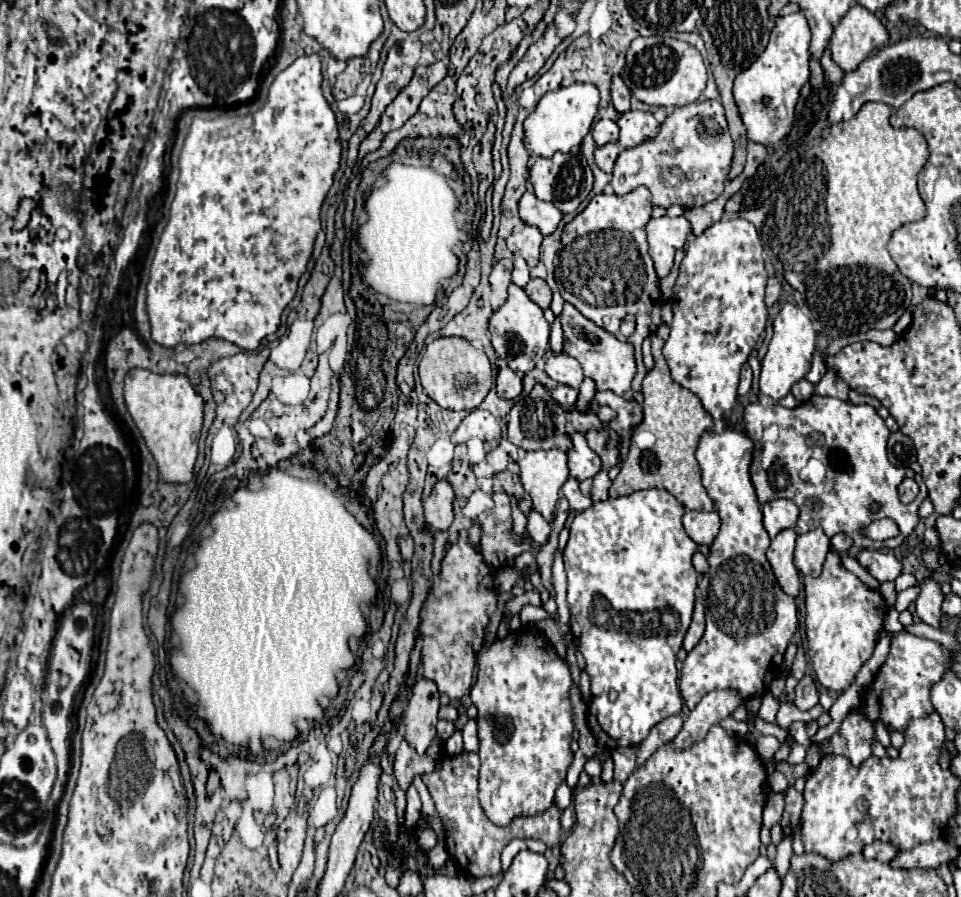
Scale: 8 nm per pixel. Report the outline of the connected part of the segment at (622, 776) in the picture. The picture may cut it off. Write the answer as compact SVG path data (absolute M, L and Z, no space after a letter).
M617 748L611 752L611 758L613 758L613 766L615 766L615 776L613 780L617 782L625 782L627 776L633 772L633 768L637 766L635 762L635 748Z

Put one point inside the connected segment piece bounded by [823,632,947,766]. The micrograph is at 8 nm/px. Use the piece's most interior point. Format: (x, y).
(900, 692)

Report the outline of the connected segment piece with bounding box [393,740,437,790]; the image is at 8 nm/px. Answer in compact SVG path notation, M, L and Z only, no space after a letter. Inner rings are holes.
M405 740L401 742L397 754L395 754L395 762L393 762L393 776L399 784L401 790L407 790L413 776L423 776L433 772L433 768L437 766L437 762L427 756L427 754L417 754Z

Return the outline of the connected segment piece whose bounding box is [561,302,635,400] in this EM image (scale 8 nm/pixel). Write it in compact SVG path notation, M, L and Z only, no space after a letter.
M565 302L563 312L561 312L561 322L563 322L563 350L579 360L583 374L593 378L597 384L597 390L611 390L623 398L633 398L631 392L631 380L635 376L635 358L633 358L633 346L629 342L617 340L613 334L605 332L599 328L595 322L585 318L573 304Z

